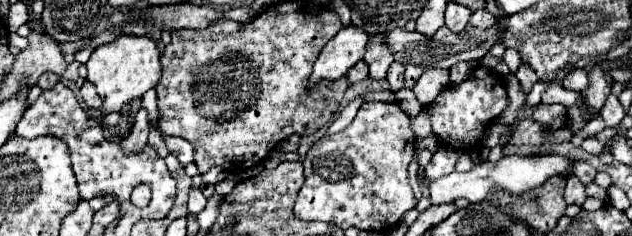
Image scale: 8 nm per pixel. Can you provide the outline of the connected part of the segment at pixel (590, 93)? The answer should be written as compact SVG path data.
M592 69L590 71L590 85L588 89L582 93L588 107L594 109L594 111L600 111L600 107L604 105L606 97L610 95L610 85L606 83L606 77L604 77L604 71L602 69Z

